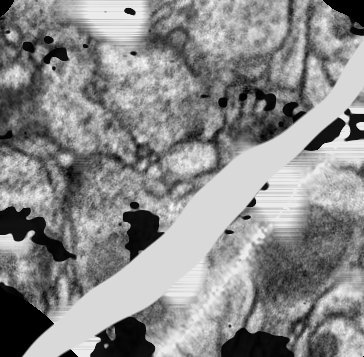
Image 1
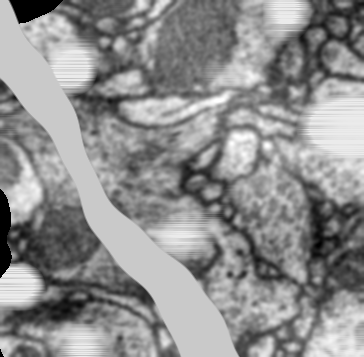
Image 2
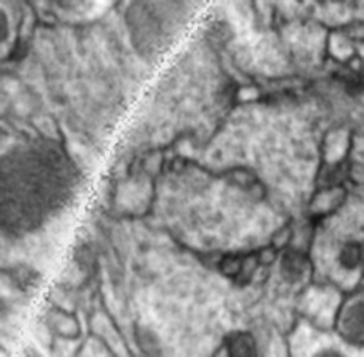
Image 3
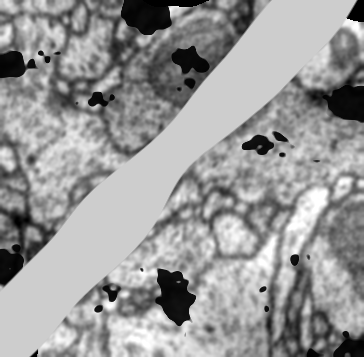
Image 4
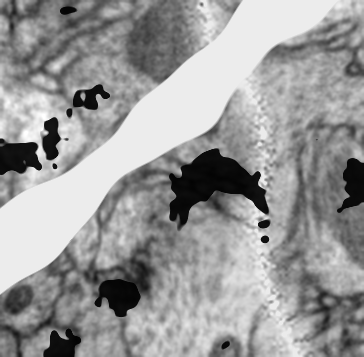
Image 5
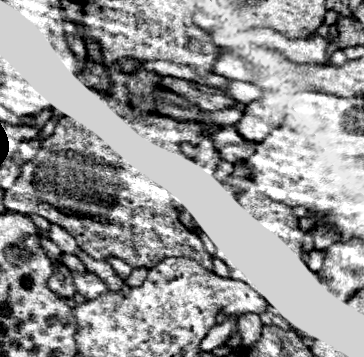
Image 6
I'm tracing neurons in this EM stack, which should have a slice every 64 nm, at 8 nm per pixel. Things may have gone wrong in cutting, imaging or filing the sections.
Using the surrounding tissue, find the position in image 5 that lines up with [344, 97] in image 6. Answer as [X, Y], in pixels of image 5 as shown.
[251, 336]

